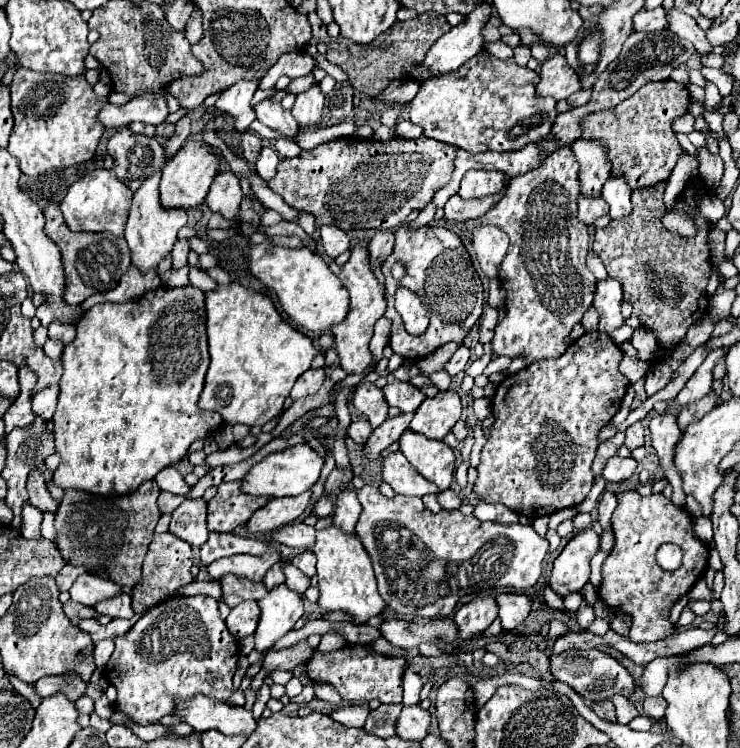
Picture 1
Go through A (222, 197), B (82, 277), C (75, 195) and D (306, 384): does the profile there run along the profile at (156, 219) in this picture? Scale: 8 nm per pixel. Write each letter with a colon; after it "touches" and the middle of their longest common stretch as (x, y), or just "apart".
A: apart
B: touches (128, 249)
C: touches (128, 214)
D: apart

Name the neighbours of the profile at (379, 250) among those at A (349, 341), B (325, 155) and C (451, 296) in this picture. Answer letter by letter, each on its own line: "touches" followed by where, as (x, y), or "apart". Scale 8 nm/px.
A: touches (368, 254)
B: touches (384, 230)
C: touches (392, 250)

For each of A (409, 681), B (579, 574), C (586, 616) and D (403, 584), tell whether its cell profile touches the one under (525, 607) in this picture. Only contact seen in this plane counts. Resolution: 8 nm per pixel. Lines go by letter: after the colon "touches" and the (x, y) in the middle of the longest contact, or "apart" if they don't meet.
A: apart
B: apart
C: apart
D: touches (510, 589)

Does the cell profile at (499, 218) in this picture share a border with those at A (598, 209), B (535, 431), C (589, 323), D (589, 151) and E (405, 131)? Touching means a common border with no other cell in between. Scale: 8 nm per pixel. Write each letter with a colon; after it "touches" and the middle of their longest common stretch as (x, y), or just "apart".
A: touches (576, 213)
B: touches (551, 358)
C: touches (584, 312)
D: touches (578, 167)
E: apart

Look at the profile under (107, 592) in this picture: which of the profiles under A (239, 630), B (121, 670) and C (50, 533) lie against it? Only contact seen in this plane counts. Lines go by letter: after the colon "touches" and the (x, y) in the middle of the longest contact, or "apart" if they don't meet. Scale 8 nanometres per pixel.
A: apart
B: apart
C: apart

